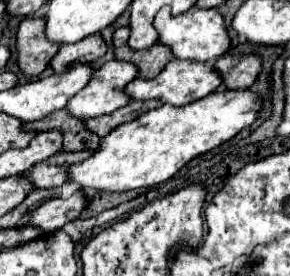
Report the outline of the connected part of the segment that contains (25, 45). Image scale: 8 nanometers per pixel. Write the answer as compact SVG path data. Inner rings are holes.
M28 16L20 22L16 36L16 64L24 76L38 76L58 48L58 44L44 40L44 18Z

